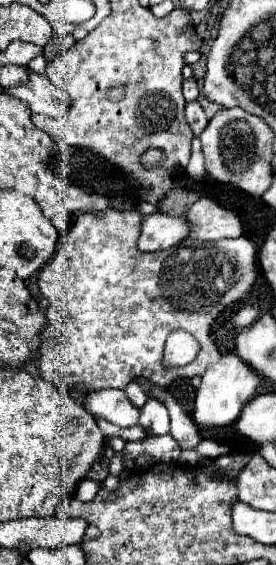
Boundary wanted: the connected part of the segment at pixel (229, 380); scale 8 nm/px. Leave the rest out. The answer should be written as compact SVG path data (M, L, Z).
M226 352L222 358L208 366L208 370L202 376L202 384L196 392L196 406L194 406L194 420L200 426L226 426L236 422L240 416L240 410L256 396L256 388L260 384L260 376L236 354Z

